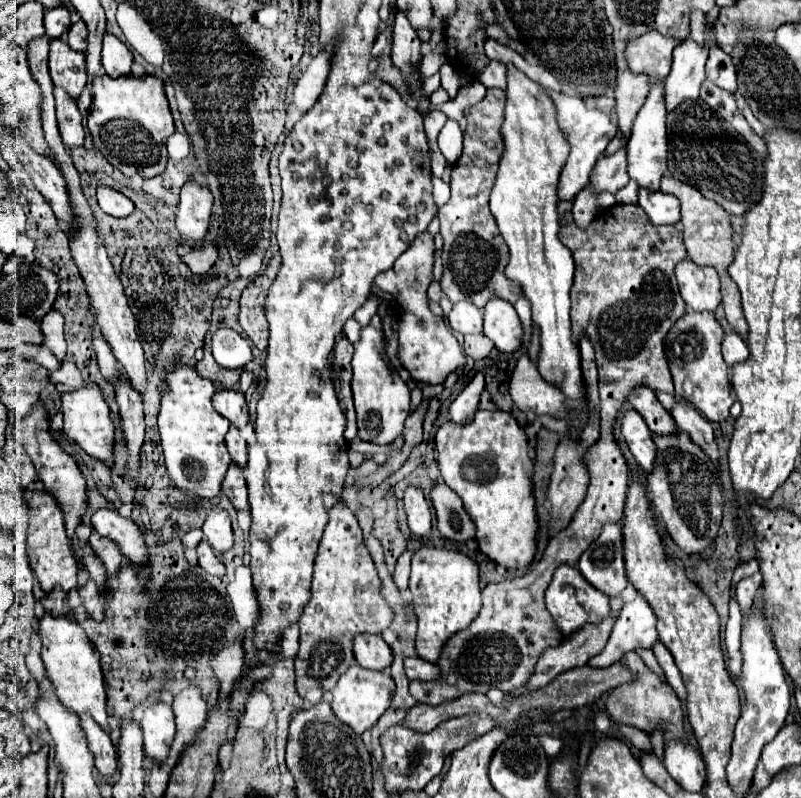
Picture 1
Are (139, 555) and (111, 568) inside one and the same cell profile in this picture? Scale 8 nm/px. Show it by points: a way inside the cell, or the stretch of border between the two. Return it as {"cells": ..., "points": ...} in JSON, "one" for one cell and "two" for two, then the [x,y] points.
{"cells":"two","points":[[94,531],[117,542],[126,562]]}

